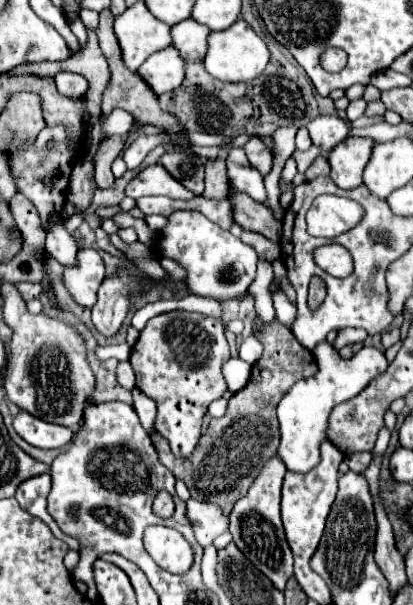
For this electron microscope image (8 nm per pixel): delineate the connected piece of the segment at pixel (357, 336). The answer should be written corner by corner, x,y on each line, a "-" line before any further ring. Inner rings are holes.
346,327
346,329
340,329
340,331
338,331
338,337
336,337
336,341
334,341
334,347
336,347
336,349
342,349
342,347
344,347
344,345
348,345
348,343
366,341
366,337
368,337
368,333
366,333
366,331

